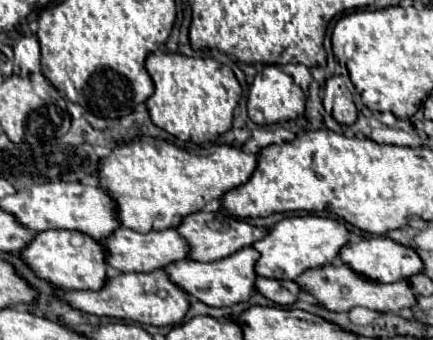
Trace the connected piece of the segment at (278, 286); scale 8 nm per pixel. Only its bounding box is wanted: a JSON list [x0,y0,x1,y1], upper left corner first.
[255,278,303,304]

